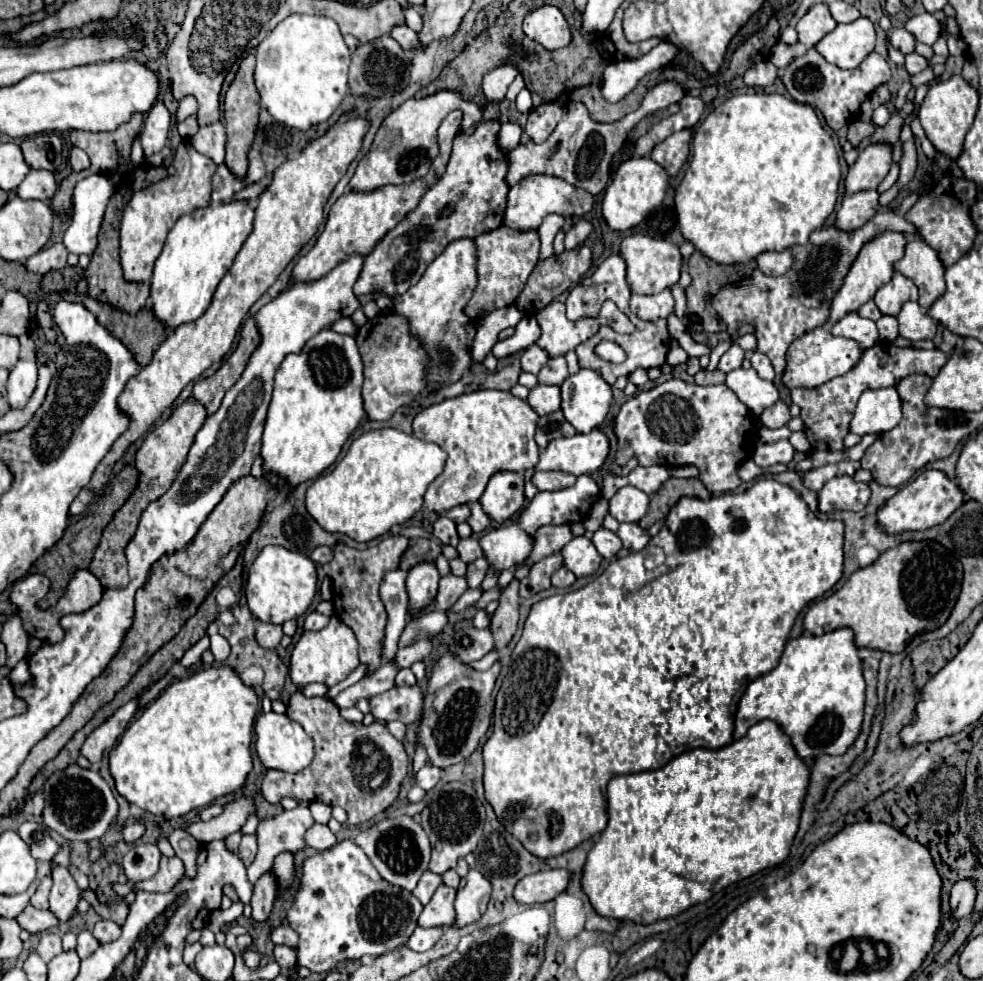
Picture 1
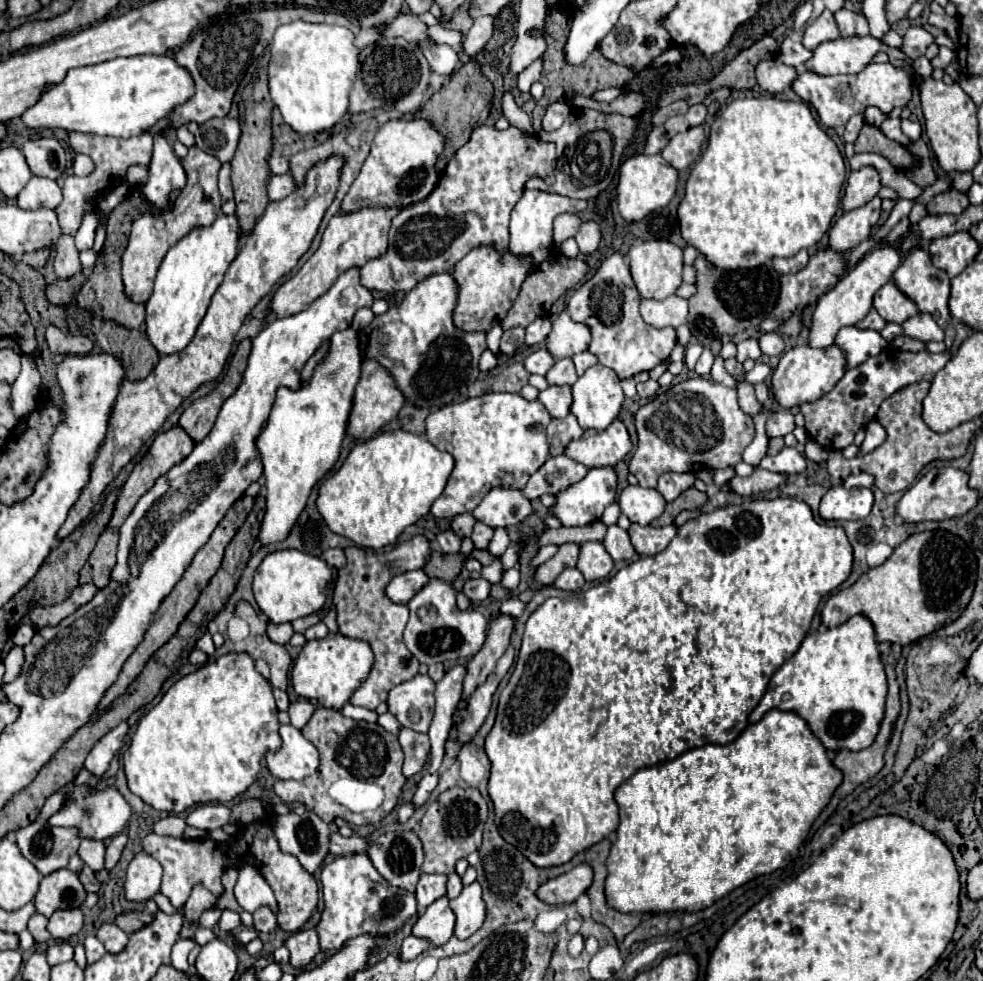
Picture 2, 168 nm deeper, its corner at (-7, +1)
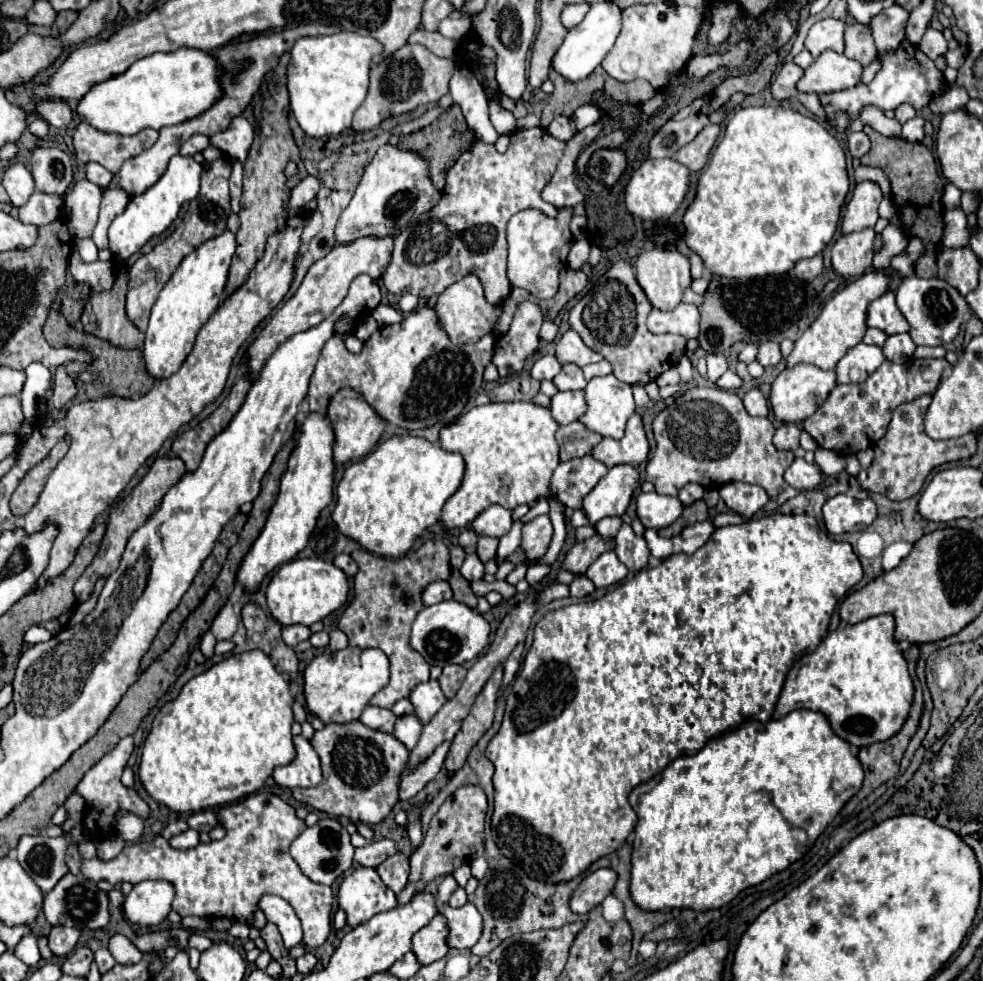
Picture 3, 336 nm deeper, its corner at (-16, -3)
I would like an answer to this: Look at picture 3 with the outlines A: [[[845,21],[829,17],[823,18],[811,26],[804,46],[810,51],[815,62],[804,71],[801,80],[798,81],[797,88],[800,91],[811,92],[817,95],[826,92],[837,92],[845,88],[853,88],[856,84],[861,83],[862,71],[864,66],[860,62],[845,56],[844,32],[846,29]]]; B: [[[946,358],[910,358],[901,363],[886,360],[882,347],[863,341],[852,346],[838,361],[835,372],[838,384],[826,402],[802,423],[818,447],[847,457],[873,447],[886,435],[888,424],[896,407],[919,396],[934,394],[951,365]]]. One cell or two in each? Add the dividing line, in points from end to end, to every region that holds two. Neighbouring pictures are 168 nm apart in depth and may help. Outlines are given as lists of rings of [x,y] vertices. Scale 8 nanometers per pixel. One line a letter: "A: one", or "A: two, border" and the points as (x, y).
A: two, border (842, 53), (833, 49), (825, 49), (815, 58)
B: two, border (886, 360), (862, 381), (838, 384)

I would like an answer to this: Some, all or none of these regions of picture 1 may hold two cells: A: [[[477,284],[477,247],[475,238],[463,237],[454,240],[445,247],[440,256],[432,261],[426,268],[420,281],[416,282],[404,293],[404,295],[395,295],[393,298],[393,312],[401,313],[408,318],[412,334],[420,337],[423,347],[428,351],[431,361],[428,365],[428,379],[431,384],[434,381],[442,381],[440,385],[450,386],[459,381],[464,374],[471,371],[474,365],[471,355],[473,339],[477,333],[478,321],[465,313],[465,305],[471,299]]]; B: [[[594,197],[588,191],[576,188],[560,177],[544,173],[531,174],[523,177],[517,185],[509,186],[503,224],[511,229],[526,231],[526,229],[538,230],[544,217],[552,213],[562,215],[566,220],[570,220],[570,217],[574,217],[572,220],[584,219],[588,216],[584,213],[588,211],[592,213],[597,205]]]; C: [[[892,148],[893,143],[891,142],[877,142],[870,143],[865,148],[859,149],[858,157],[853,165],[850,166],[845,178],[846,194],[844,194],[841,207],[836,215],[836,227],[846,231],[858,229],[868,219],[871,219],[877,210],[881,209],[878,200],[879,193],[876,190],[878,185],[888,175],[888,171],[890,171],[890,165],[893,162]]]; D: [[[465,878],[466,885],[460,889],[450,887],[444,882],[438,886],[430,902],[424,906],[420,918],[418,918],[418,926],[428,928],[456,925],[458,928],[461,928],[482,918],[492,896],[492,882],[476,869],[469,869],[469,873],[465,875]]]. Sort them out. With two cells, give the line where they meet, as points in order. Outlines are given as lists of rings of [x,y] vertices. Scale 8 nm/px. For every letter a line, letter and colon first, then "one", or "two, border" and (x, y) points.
A: one
B: one
C: two, border (876, 189), (865, 188), (846, 194)
D: two, border (457, 888), (453, 901), (455, 910), (454, 924)

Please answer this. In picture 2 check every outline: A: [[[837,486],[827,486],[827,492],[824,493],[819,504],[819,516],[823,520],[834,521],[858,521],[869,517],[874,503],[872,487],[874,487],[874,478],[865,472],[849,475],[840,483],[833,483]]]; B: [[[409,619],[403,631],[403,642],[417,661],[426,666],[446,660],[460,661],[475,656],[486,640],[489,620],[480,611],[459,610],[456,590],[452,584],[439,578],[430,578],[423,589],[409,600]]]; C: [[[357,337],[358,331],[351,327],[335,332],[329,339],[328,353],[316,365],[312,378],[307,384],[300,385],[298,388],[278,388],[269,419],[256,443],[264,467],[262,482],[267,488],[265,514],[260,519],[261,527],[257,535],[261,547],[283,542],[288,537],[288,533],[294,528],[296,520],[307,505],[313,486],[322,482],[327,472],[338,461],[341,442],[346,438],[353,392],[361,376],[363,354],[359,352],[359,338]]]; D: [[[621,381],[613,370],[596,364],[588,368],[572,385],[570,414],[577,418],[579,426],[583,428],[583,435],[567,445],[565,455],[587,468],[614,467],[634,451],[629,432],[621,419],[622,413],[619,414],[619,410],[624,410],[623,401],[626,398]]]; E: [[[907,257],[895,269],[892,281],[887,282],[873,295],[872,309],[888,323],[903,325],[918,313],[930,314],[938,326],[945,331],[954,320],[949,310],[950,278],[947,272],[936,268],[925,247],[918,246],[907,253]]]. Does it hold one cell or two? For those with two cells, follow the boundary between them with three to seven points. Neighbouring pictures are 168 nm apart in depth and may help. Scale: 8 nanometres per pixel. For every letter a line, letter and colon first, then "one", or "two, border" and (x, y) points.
A: two, border (840, 482), (847, 488), (860, 486), (871, 489)
B: one
C: one
D: two, border (620, 418), (618, 417), (613, 420), (604, 429), (587, 428), (583, 431)
E: two, border (891, 281), (916, 306), (918, 312)

